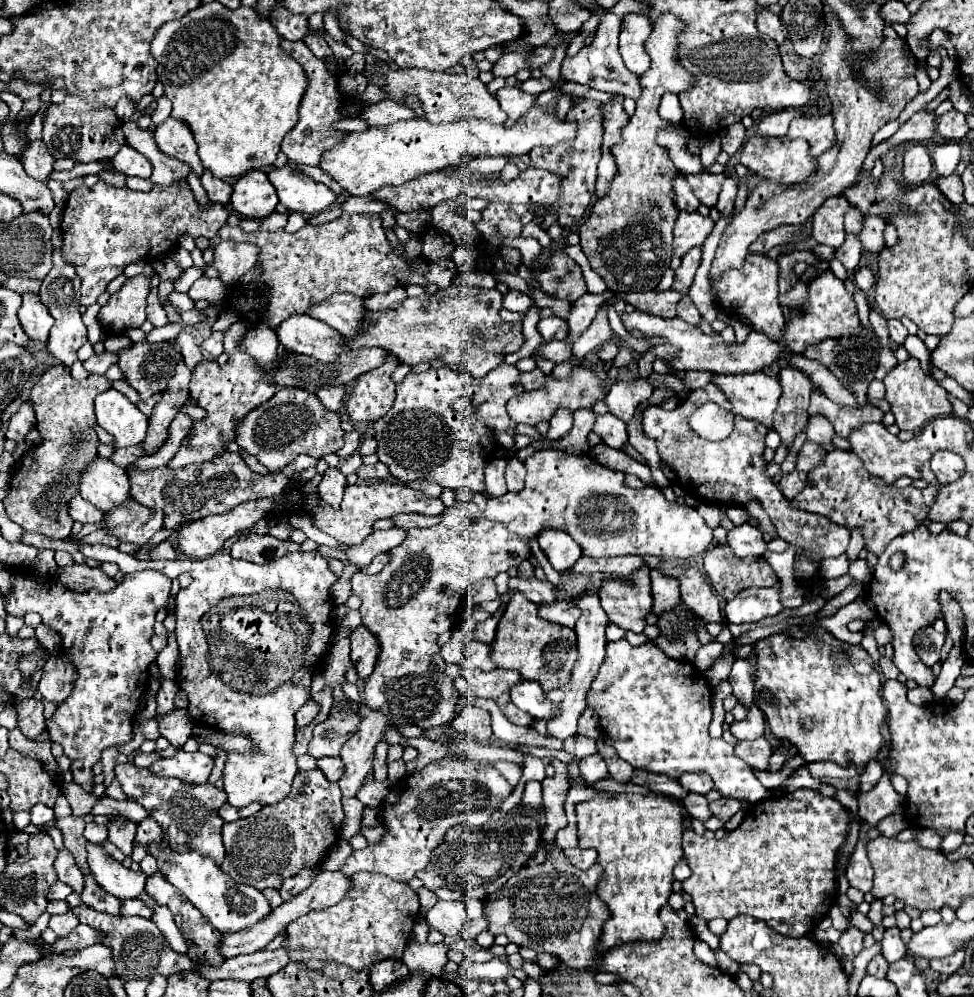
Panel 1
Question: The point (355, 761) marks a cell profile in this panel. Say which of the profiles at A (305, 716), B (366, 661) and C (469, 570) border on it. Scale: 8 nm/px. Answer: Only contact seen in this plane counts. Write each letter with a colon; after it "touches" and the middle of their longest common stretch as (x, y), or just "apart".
A: apart
B: apart
C: touches (384, 714)

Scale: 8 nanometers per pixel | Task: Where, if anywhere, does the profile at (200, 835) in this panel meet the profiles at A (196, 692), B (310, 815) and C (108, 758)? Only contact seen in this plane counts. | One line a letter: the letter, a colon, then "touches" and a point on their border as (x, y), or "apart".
A: touches (226, 795)
B: touches (222, 844)
C: touches (114, 771)

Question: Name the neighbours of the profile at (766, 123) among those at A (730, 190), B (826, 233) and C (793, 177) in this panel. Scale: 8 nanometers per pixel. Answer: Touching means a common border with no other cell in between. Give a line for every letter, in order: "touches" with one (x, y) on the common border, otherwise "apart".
A: apart
B: apart
C: touches (768, 136)

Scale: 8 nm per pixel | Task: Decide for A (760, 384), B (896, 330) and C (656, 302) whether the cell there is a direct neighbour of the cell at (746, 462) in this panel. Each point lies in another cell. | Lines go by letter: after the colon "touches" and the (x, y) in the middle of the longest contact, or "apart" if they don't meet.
A: touches (724, 394)
B: apart
C: apart

